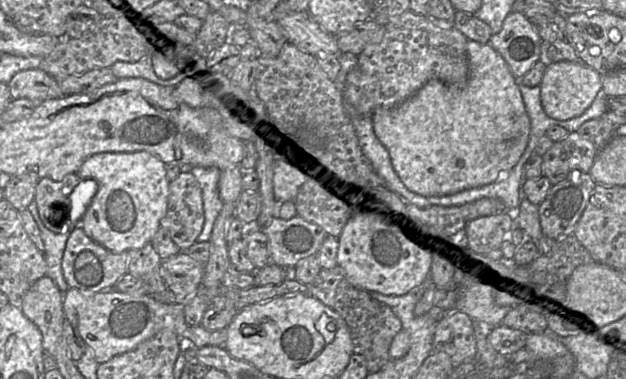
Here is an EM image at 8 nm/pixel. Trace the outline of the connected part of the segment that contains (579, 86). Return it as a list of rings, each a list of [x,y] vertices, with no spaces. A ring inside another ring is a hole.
[[[559,61],[546,66],[539,88],[545,114],[552,119],[569,120],[580,116],[591,106],[602,89],[602,75],[581,61]]]

